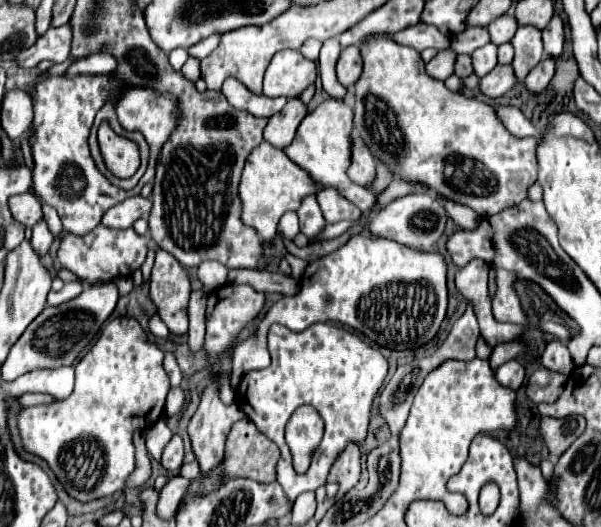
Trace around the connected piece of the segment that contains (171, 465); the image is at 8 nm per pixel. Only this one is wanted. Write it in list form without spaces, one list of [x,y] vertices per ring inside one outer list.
[[[173,435],[173,439],[167,443],[163,451],[163,463],[167,471],[177,471],[183,465],[183,441],[179,435]]]

